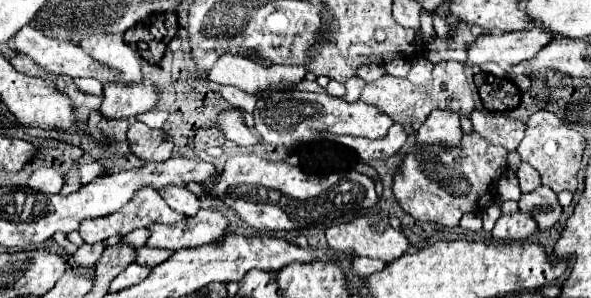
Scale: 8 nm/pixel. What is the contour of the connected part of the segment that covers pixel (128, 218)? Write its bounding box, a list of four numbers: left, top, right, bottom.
[81,188,185,244]

